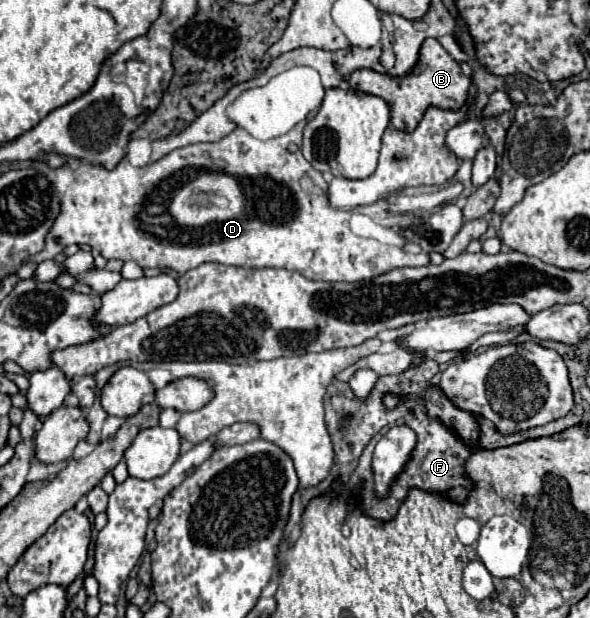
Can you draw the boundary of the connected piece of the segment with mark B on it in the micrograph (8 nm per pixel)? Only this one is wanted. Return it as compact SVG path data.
M428 38L422 44L418 66L410 74L402 78L392 78L372 70L356 70L348 78L348 84L358 92L366 92L386 100L386 104L390 106L392 126L404 132L414 132L430 106L442 110L460 110L468 104L470 96L470 78L462 72L462 66L434 38Z

